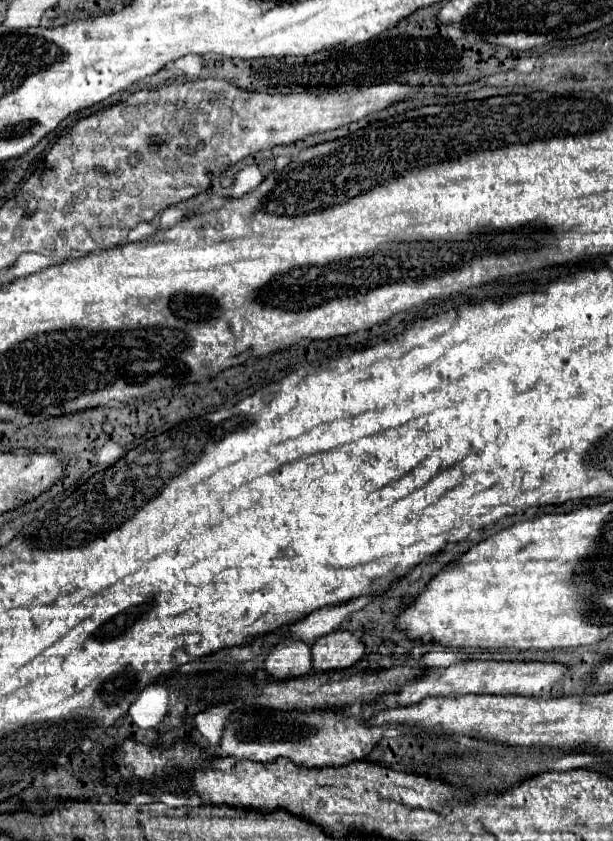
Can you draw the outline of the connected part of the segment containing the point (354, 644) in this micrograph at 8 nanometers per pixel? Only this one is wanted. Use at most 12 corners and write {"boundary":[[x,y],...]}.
{"boundary":[[349,630],[317,638],[313,670],[351,668],[365,646]]}

